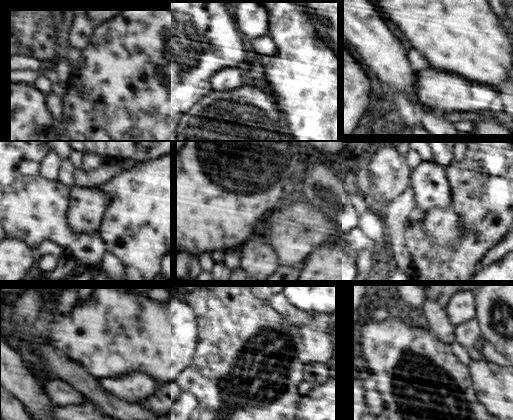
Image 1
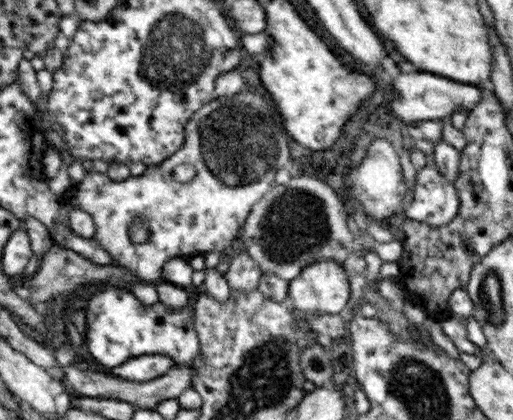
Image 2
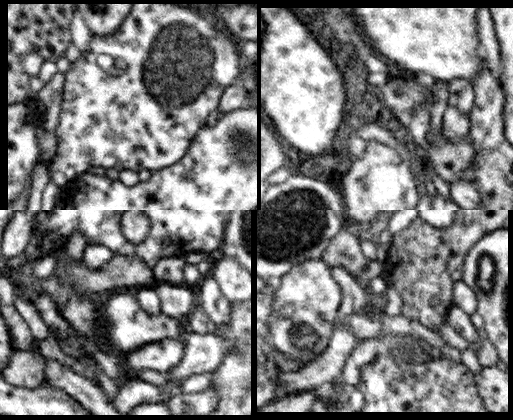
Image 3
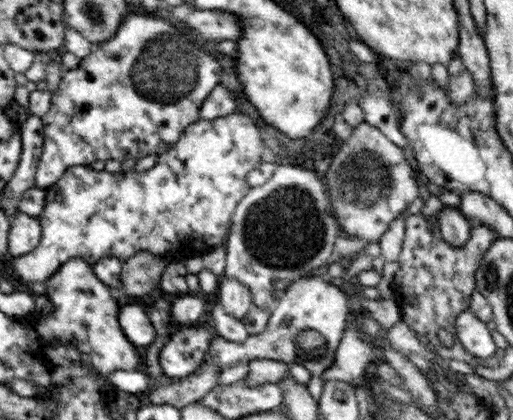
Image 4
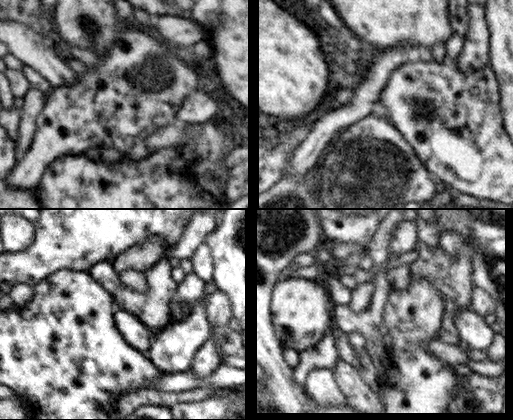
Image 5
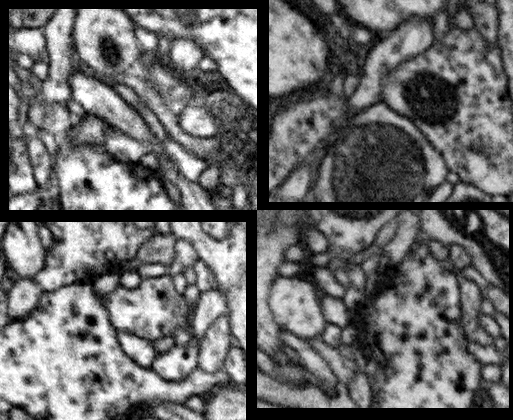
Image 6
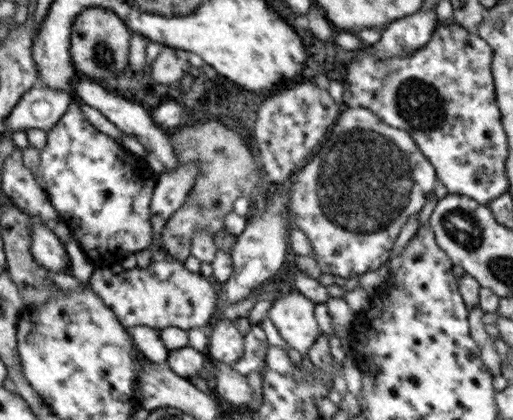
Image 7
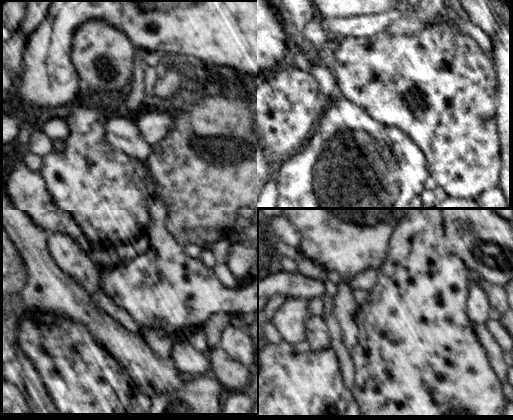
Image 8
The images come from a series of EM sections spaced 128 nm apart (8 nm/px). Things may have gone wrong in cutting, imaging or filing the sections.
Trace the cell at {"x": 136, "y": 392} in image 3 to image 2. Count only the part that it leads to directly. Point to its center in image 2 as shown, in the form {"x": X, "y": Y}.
{"x": 115, "y": 410}

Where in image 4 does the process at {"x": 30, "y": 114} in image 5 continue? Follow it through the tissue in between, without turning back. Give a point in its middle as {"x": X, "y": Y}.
{"x": 33, "y": 129}

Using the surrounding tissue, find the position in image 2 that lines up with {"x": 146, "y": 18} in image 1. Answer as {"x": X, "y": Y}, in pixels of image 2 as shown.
{"x": 135, "y": 7}

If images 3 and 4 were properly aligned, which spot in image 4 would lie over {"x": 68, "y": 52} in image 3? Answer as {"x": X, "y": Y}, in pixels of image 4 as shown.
{"x": 60, "y": 48}

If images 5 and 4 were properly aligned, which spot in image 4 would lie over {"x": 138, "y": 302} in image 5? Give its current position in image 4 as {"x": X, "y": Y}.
{"x": 150, "y": 303}

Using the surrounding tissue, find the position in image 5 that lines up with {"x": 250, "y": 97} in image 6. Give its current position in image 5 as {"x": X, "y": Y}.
{"x": 232, "y": 86}

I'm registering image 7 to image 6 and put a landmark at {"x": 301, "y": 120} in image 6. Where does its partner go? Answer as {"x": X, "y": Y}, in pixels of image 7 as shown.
{"x": 289, "y": 129}

